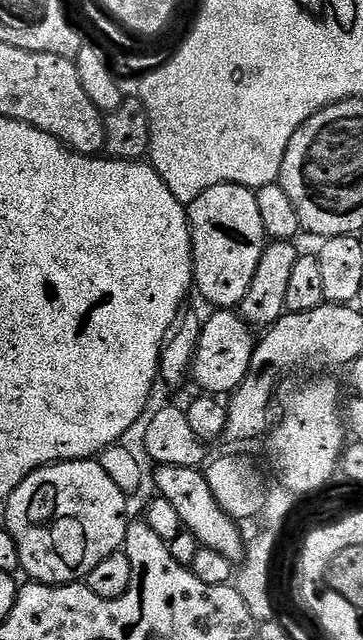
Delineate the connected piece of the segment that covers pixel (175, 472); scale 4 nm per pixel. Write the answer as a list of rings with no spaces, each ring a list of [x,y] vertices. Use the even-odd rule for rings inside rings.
[[[161,465],[155,468],[154,479],[157,494],[168,499],[180,515],[183,528],[194,533],[203,548],[218,551],[235,563],[241,562],[246,541],[240,533],[239,524],[216,502],[205,474],[199,468]]]

